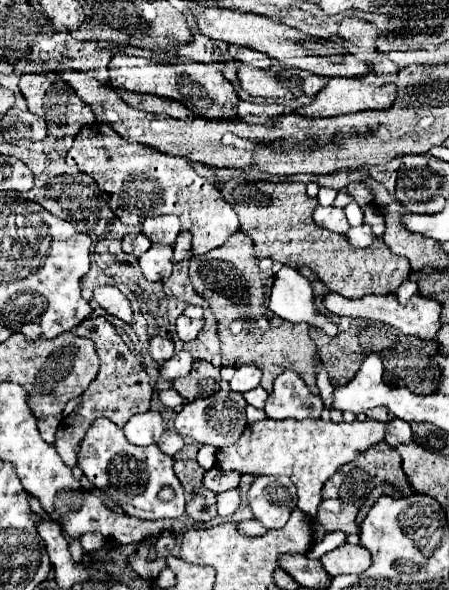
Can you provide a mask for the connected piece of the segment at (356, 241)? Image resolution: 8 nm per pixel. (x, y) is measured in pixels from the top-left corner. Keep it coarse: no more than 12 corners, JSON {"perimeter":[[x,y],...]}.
{"perimeter":[[368,223],[346,233],[350,245],[370,247],[376,241]]}

